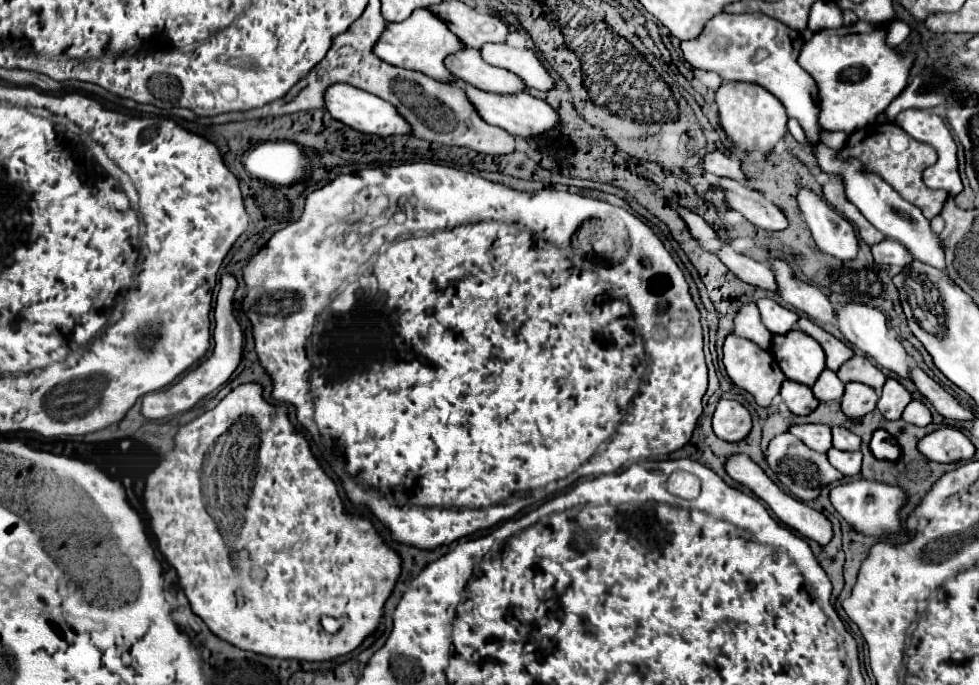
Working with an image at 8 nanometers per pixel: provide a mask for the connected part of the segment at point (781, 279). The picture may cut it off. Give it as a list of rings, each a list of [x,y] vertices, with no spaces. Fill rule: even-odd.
[[[774,259],[772,269],[776,273],[778,287],[780,287],[778,295],[784,299],[784,303],[788,303],[796,311],[802,311],[812,321],[820,321],[820,323],[836,321],[834,305],[828,301],[828,297],[816,285],[808,285],[808,283],[796,279],[786,261]]]

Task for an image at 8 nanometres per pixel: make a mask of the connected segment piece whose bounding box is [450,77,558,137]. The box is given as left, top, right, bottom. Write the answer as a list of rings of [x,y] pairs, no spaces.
[[[454,77],[454,81],[450,81],[452,85],[454,83],[462,83],[462,89],[468,97],[468,101],[472,103],[472,107],[476,109],[476,113],[490,125],[498,125],[502,129],[506,129],[510,135],[516,135],[516,137],[534,137],[542,131],[548,131],[552,127],[558,125],[558,115],[556,111],[552,111],[552,107],[548,107],[548,103],[528,95],[528,93],[512,93],[512,95],[498,95],[498,93],[488,93],[488,91],[482,91],[482,89],[476,89],[472,87],[470,83],[464,83],[464,81],[458,81]]]

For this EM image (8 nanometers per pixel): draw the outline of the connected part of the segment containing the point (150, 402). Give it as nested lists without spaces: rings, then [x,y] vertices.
[[[226,273],[220,279],[220,291],[218,291],[218,299],[216,299],[216,309],[214,309],[214,319],[216,319],[216,327],[214,327],[214,353],[208,361],[200,363],[194,371],[186,373],[178,383],[166,387],[166,391],[156,391],[156,393],[148,393],[142,397],[142,417],[148,421],[160,421],[166,419],[170,415],[176,413],[184,413],[188,409],[192,409],[202,397],[206,397],[208,393],[212,393],[214,389],[218,389],[222,383],[226,383],[230,379],[230,375],[236,371],[236,367],[242,361],[242,347],[244,347],[244,333],[242,327],[238,325],[238,321],[234,319],[234,311],[232,311],[232,299],[234,299],[234,291],[238,289],[238,281],[234,275]]]

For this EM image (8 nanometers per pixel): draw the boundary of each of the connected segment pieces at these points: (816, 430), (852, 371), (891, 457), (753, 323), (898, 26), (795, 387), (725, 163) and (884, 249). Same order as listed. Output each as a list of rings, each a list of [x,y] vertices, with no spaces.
[[[794,425],[790,427],[790,433],[794,437],[798,437],[806,447],[818,451],[818,453],[828,453],[828,449],[832,449],[832,433],[828,425]]]
[[[854,355],[854,359],[850,359],[838,371],[838,377],[842,379],[842,383],[850,383],[850,381],[864,383],[864,385],[872,387],[880,395],[880,389],[882,389],[882,371],[870,359],[862,357],[862,355]]]
[[[882,429],[874,431],[872,441],[870,441],[870,451],[876,459],[890,461],[890,463],[896,463],[902,457],[902,449],[898,447],[898,441]]]
[[[746,305],[742,307],[742,311],[738,311],[736,319],[734,319],[734,335],[744,337],[752,343],[756,343],[762,351],[770,351],[772,345],[772,335],[770,331],[762,325],[760,321],[760,313],[756,305]]]
[[[894,21],[894,23],[890,23],[888,27],[886,27],[886,43],[890,45],[890,47],[896,47],[896,45],[900,45],[906,37],[908,37],[908,33],[911,33],[912,28],[908,23],[902,23],[902,21]]]
[[[788,379],[782,383],[780,395],[782,395],[784,403],[788,405],[788,409],[794,415],[810,415],[818,407],[818,401],[814,399],[810,387],[802,387],[798,383],[790,383]]]
[[[720,151],[706,153],[704,169],[712,171],[716,175],[722,175],[722,177],[730,177],[730,179],[744,179],[744,175],[740,171],[740,161],[734,159],[734,155],[730,155],[730,153],[720,153]]]
[[[882,241],[874,245],[872,255],[878,265],[898,265],[902,269],[914,261],[910,251],[906,251],[906,247],[902,247],[898,241]]]

